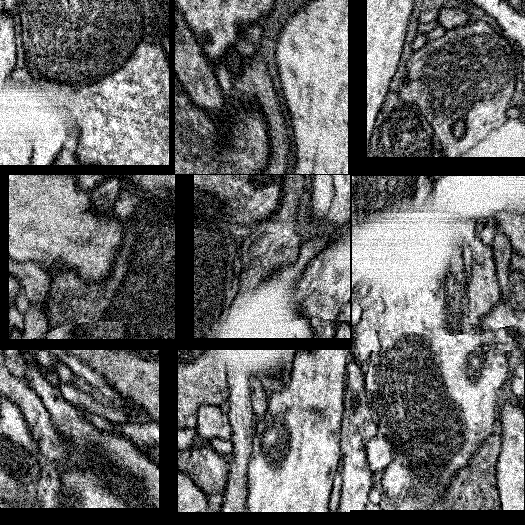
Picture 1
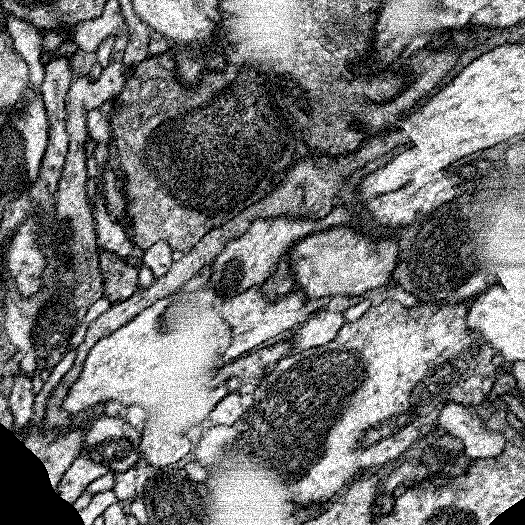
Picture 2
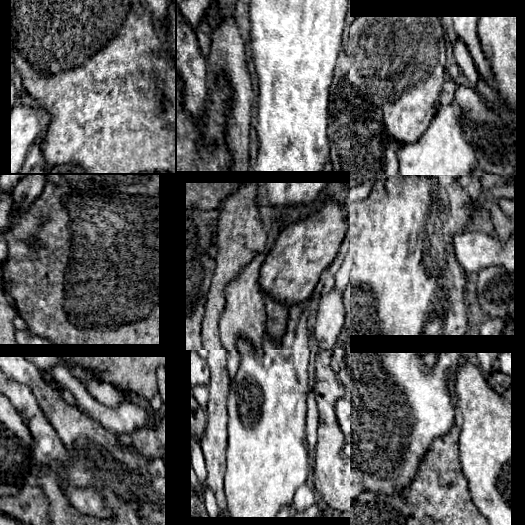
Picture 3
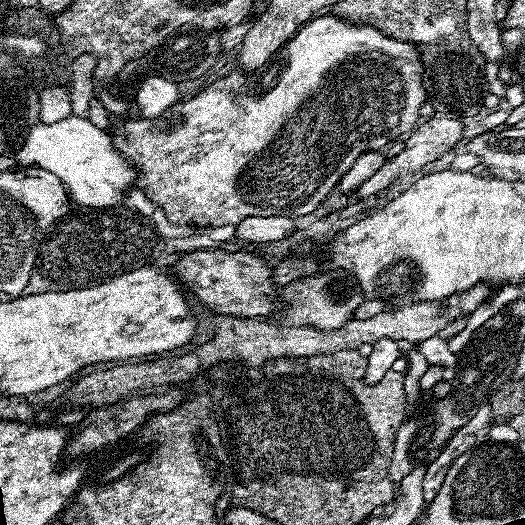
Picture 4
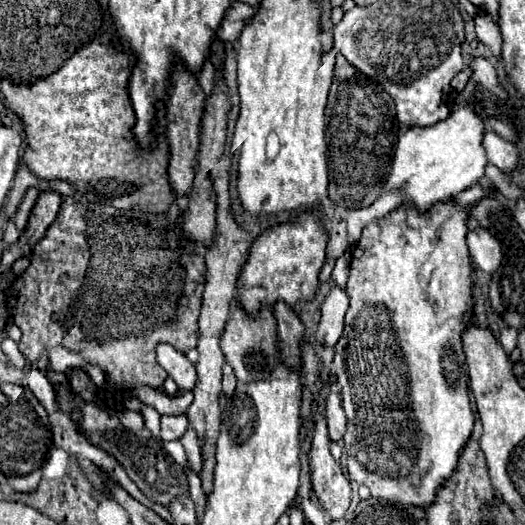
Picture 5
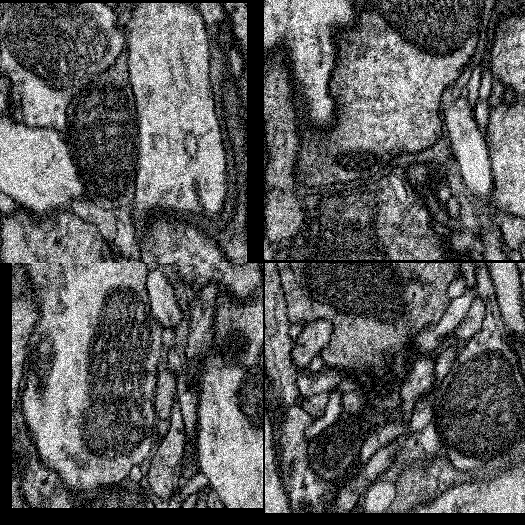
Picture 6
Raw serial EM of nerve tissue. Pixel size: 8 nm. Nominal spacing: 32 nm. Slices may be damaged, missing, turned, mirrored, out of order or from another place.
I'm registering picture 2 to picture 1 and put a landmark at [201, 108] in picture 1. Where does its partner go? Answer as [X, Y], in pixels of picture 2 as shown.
[377, 38]

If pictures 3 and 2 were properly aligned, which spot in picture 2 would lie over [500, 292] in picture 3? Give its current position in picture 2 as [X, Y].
[445, 457]

